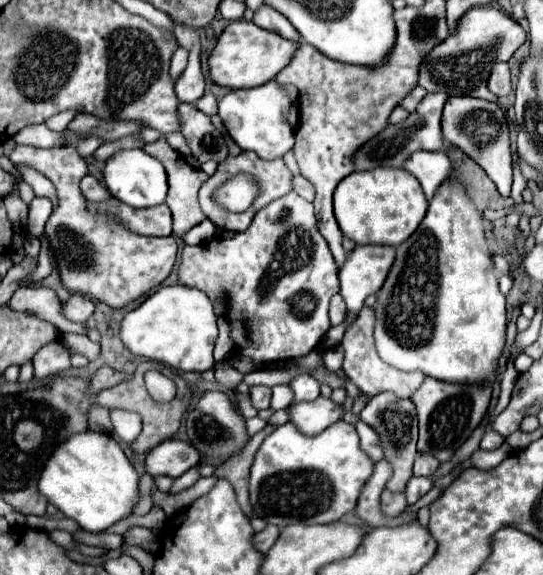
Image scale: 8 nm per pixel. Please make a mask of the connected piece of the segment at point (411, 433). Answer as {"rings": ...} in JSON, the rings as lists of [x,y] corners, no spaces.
{"rings":[[[379,393],[369,399],[365,409],[361,411],[359,419],[373,427],[381,439],[385,461],[393,467],[393,477],[387,481],[387,489],[397,493],[405,491],[407,481],[411,479],[411,467],[413,459],[417,455],[415,443],[417,443],[417,415],[415,415],[415,405],[409,399],[399,399],[395,393]]]}

